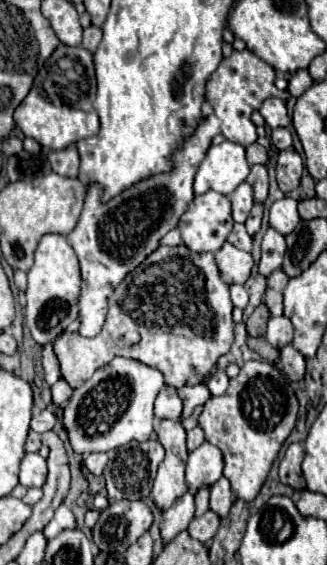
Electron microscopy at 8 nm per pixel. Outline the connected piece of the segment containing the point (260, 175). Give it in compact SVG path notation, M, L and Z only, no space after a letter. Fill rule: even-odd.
M252 165L246 183L250 183L250 187L254 189L254 201L264 203L264 199L268 197L268 171L266 171L266 167Z

